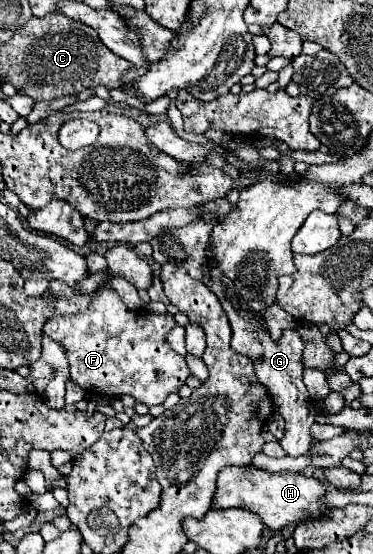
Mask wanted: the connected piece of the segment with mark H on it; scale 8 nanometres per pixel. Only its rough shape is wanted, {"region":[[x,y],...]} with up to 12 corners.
{"region":[[226,467],[216,509],[240,507],[274,531],[324,519],[326,483]]}

